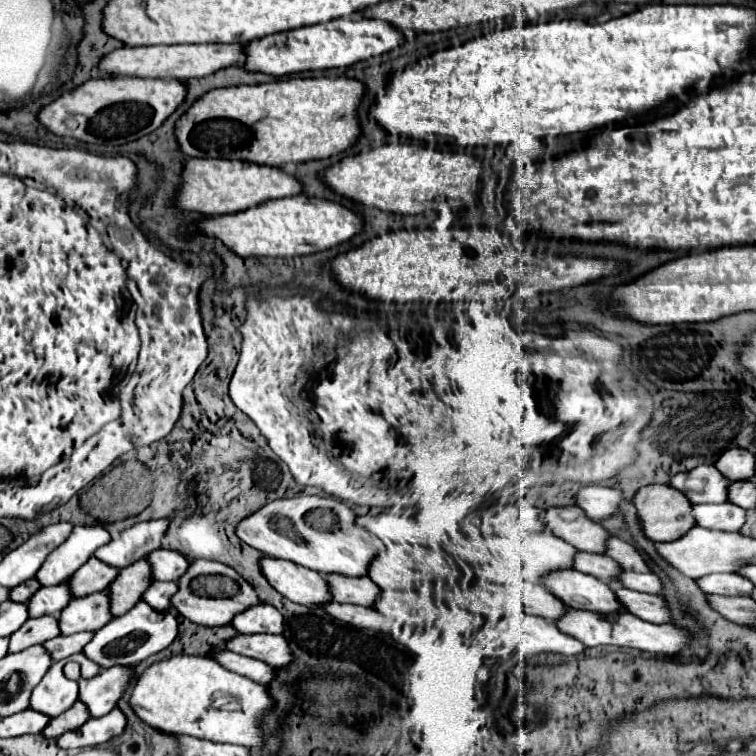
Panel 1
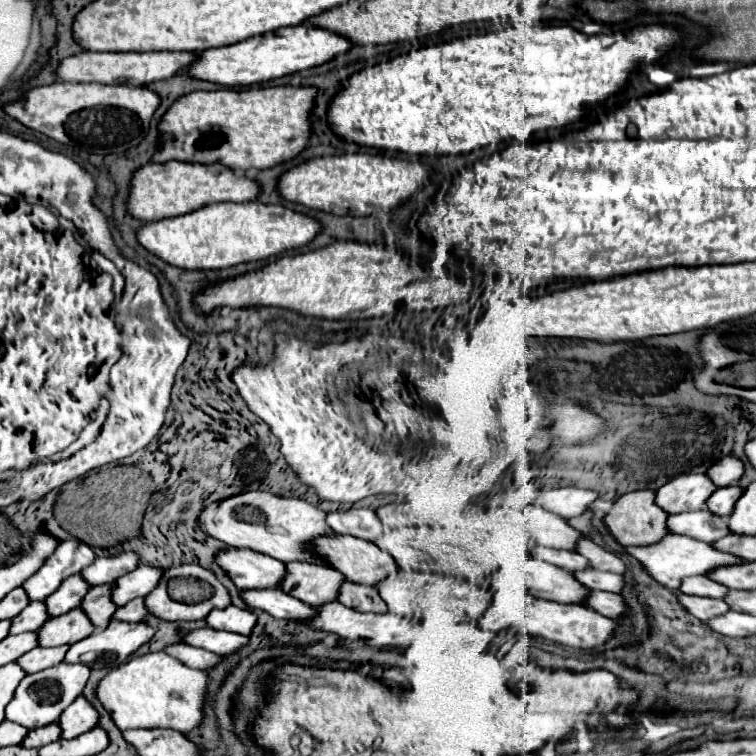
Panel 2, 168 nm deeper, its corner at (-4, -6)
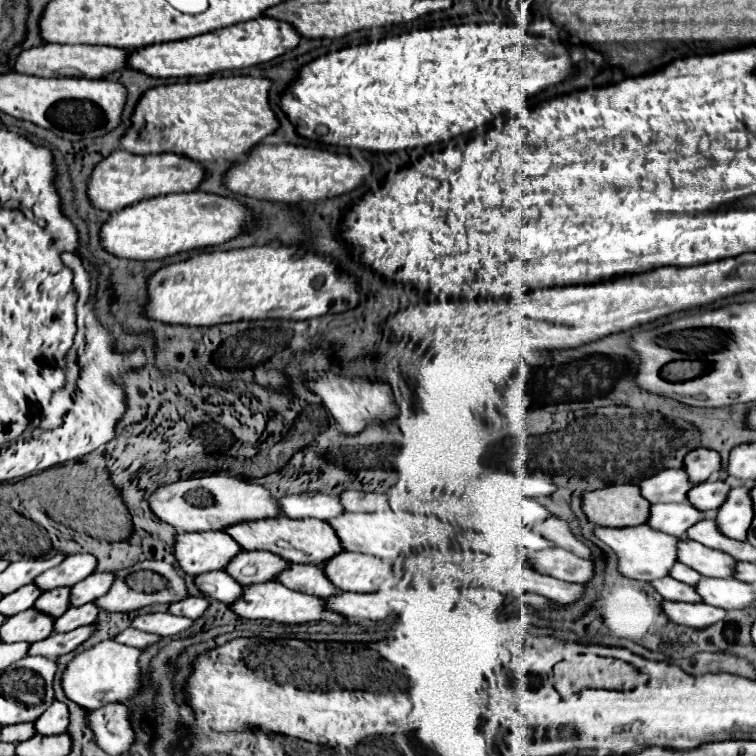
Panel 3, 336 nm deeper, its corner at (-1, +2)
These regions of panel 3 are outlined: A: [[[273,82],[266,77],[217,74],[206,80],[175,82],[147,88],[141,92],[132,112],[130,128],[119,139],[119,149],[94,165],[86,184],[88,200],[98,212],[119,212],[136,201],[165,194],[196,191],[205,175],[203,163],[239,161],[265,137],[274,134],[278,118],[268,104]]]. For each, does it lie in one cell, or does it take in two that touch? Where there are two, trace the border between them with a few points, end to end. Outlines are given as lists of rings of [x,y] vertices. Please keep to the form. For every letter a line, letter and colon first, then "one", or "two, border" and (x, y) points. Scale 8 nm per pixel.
A: two, border (119, 149), (126, 149), (132, 153), (139, 154), (175, 152), (201, 164)

